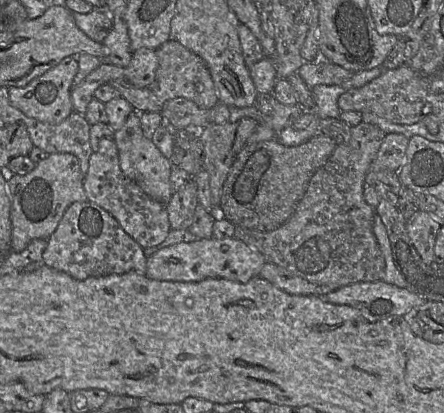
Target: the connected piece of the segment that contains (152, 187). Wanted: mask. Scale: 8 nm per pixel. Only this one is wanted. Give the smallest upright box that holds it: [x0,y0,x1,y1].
[113,111,173,206]

